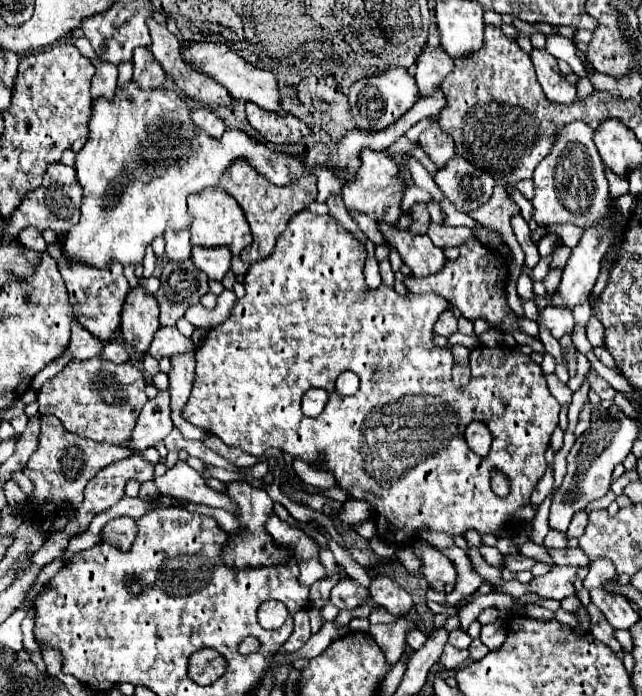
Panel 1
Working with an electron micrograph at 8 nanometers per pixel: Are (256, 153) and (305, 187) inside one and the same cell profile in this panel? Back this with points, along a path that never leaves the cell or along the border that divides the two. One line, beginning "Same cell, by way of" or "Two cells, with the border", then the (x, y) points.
Two cells, with the border (218, 186), (221, 175), (224, 175), (227, 169), (238, 160), (245, 160), (261, 177), (264, 177), (277, 187), (292, 184), (312, 172)

